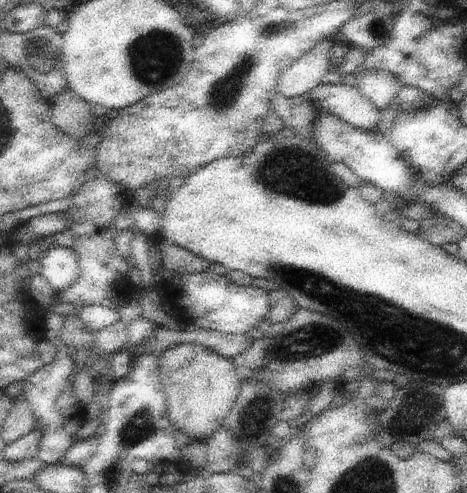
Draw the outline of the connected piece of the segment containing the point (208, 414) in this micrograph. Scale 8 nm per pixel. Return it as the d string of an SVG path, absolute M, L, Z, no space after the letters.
M198 342L174 344L158 355L162 388L166 392L168 416L175 430L180 430L190 441L205 443L220 426L226 427L226 418L232 412L245 376L238 372L234 360L204 348Z

